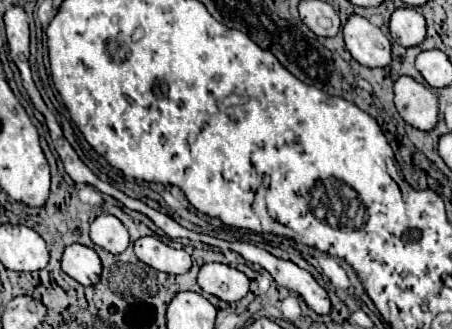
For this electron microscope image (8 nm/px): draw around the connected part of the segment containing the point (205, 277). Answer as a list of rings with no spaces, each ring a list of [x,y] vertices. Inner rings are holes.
[[[217,262],[201,266],[197,284],[203,288],[203,292],[225,302],[237,302],[249,292],[249,278],[243,272]]]

